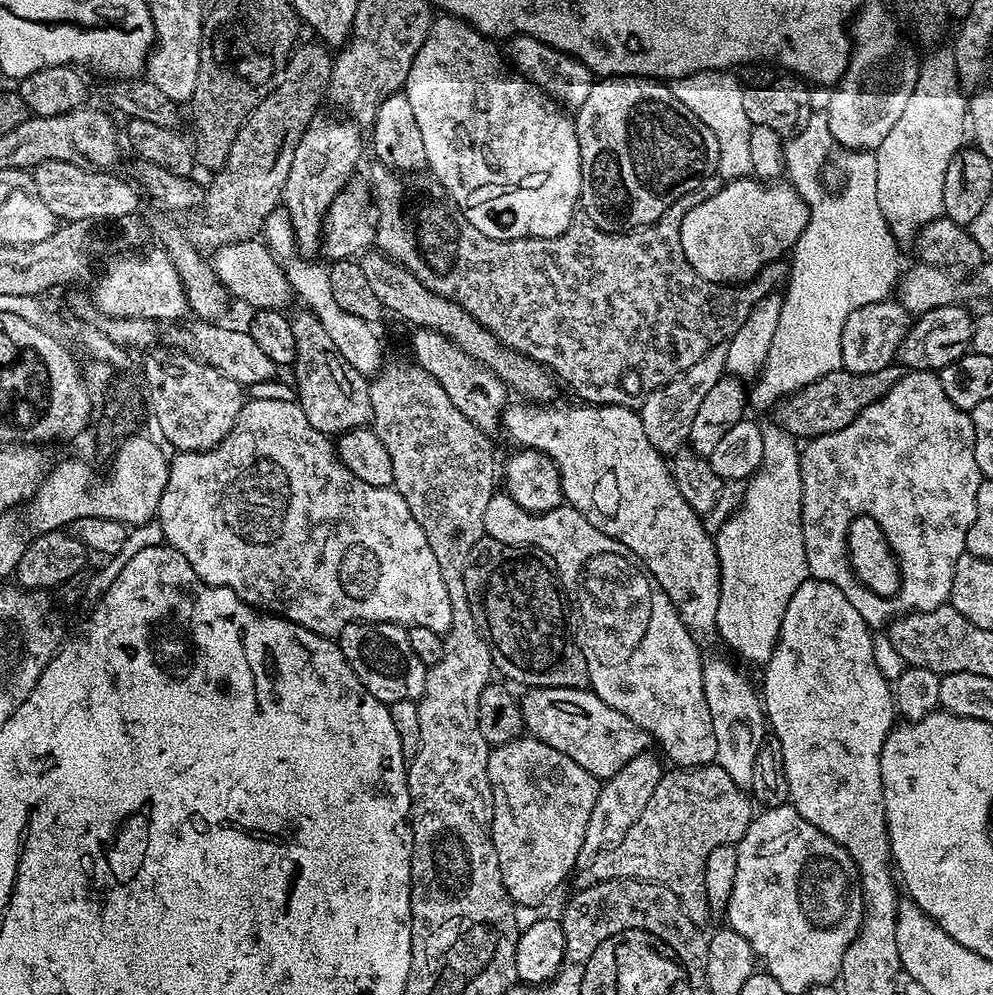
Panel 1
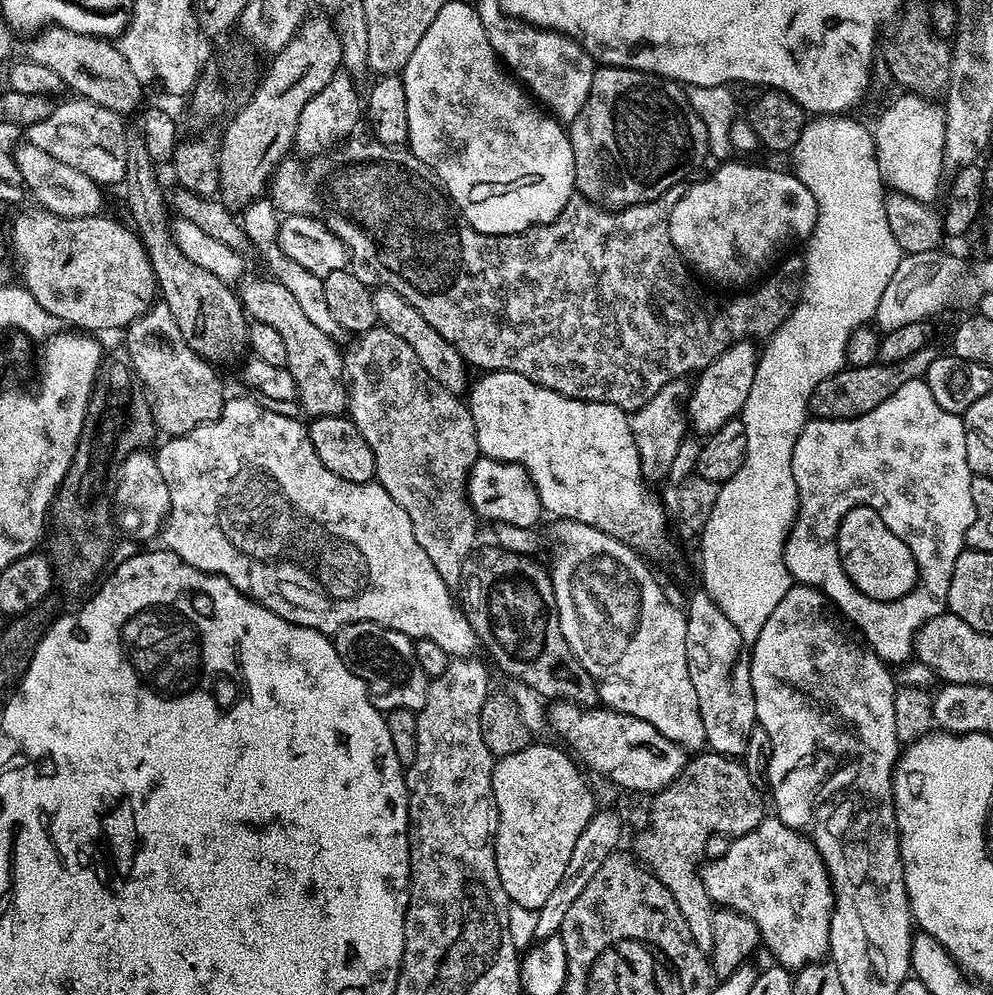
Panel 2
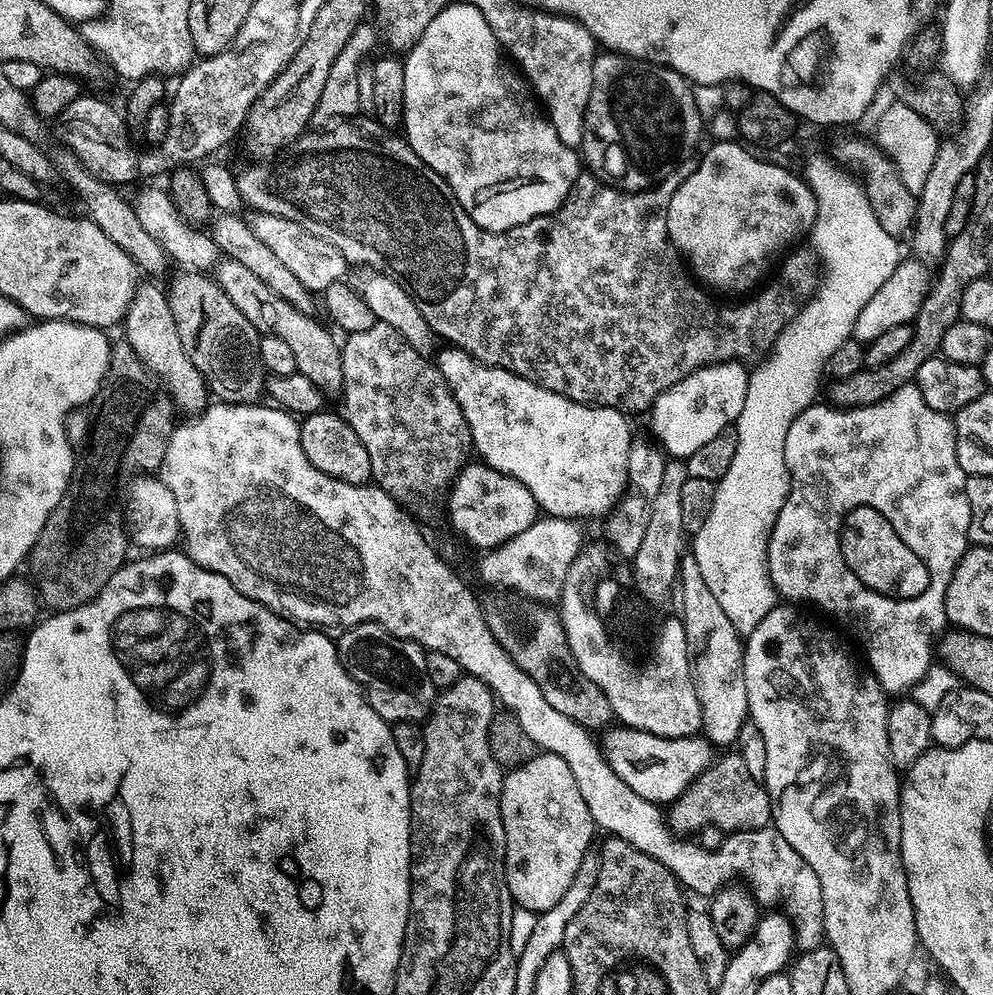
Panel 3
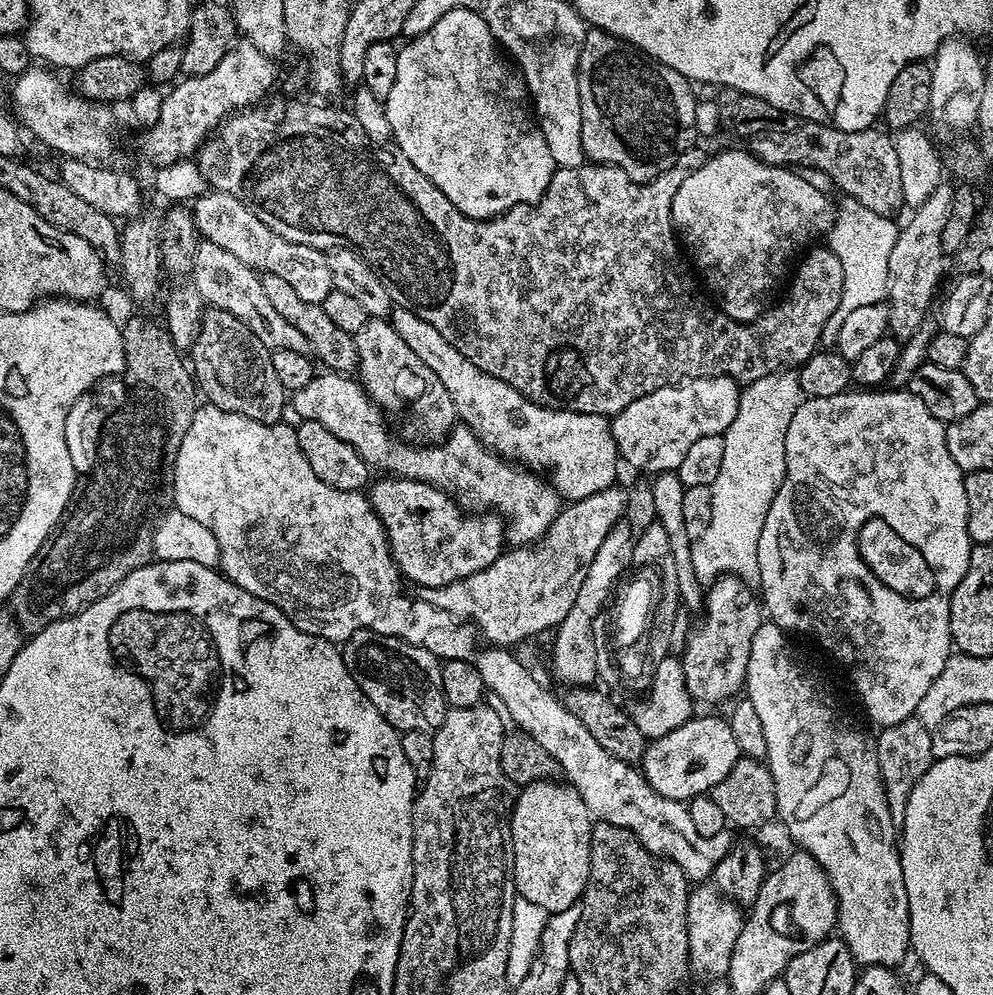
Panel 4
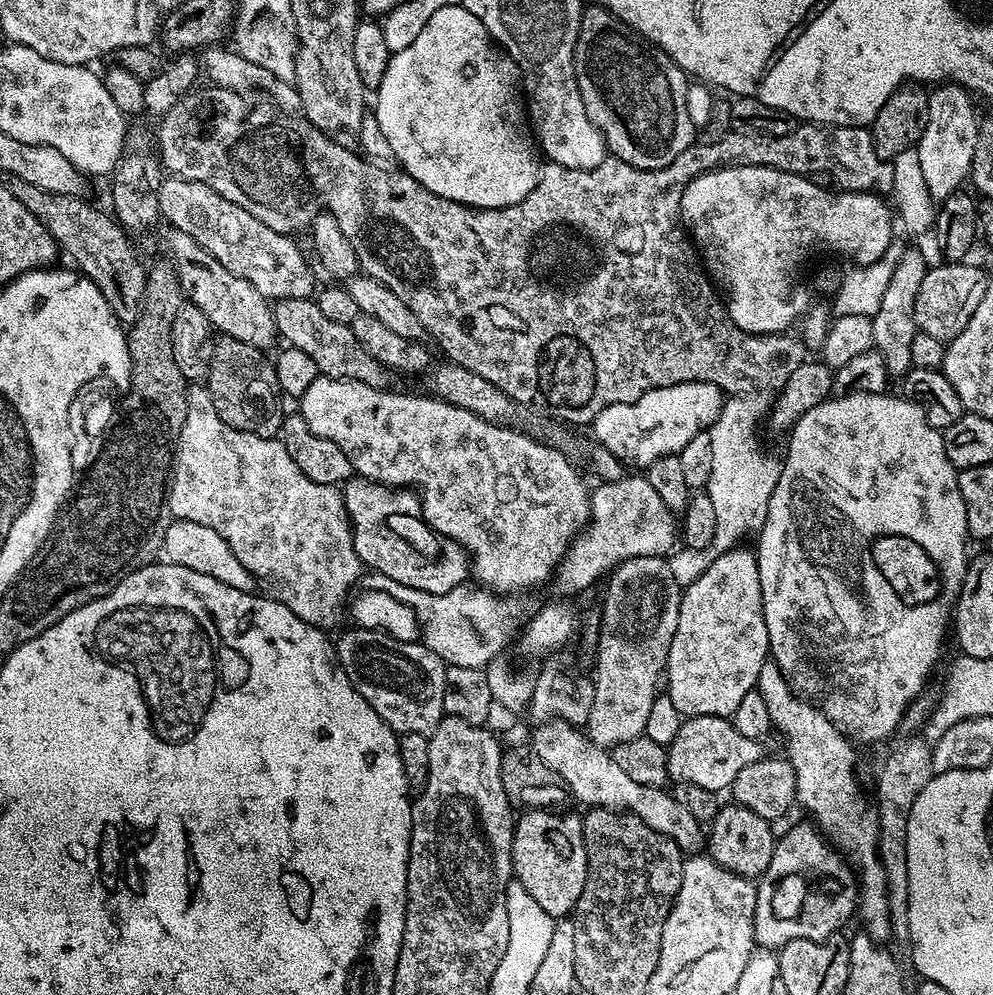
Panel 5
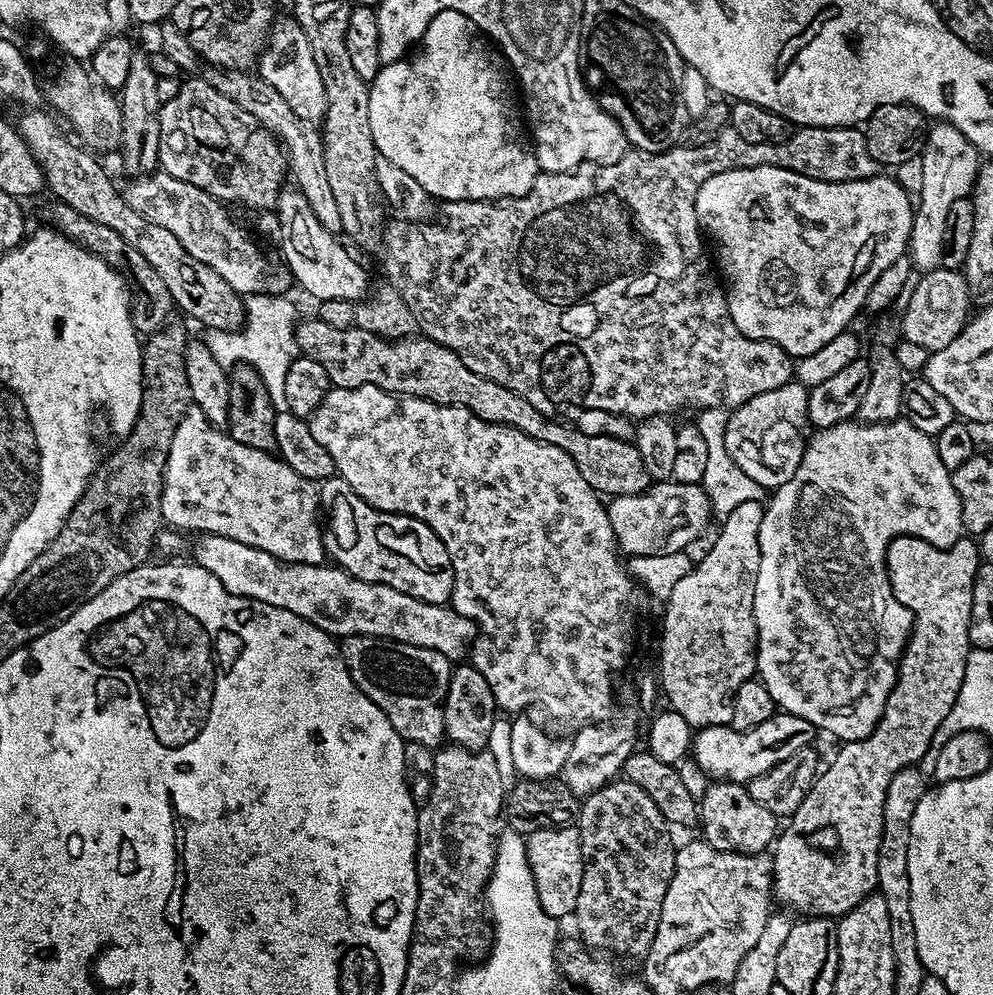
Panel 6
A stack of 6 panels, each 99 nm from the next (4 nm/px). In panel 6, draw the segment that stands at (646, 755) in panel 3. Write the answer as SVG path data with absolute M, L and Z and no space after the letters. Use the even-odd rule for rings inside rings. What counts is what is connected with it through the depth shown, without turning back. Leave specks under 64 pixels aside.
M777 711L775 716L766 718L762 726L754 726L749 732L739 732L731 726L710 725L701 728L692 737L690 756L713 781L732 780L736 784L747 785L748 781L774 770L778 762L786 762L794 754L813 743L818 730L806 718L798 718L789 712Z

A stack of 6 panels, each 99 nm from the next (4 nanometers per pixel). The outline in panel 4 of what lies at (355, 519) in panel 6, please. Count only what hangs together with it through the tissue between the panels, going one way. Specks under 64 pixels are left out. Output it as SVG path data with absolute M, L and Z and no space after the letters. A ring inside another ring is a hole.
M403 478L380 479L384 480L378 481L377 484L373 486L372 492L370 491L370 503L372 509L375 510L376 517L380 520L381 526L384 527L385 534L388 535L388 547L392 549L392 558L396 562L396 567L400 570L401 577L403 577L405 581L413 580L414 583L421 584L421 589L445 588L446 585L451 584L453 580L461 579L468 576L471 572L484 568L486 556L483 556L480 552L487 550L488 543L490 543L491 540L498 539L502 534L505 535L506 524L499 515L488 514L492 516L467 516L467 514L455 504L457 501L453 499L445 489L438 488L434 484L423 484L420 480L406 480Z

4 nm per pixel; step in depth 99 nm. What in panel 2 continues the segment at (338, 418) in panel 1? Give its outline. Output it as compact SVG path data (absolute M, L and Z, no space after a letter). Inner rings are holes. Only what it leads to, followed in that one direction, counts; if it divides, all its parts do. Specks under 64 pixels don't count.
M264 274L250 276L239 281L240 304L255 323L274 326L274 330L282 334L282 342L286 342L287 368L296 380L298 400L304 403L309 417L345 415L348 407L348 389L342 352L336 349L335 342L320 329L321 325L311 321L302 312L294 295L277 279Z

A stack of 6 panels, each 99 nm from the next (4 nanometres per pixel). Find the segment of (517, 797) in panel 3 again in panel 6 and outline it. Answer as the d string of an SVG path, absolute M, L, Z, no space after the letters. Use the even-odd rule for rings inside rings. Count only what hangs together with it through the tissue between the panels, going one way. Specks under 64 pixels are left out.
M575 827L534 828L526 838L526 854L538 890L538 902L546 914L563 918L571 917L578 906L578 890L582 890L582 846Z

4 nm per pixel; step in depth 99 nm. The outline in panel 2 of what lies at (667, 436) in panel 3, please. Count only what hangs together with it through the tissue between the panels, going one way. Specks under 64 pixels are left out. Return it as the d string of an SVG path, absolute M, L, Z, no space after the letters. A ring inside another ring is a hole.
M750 340L736 341L728 345L724 352L697 375L686 401L686 414L689 423L703 434L716 432L726 421L735 419L744 408L750 394L751 383L757 370L759 349Z

